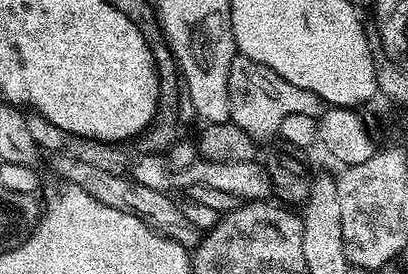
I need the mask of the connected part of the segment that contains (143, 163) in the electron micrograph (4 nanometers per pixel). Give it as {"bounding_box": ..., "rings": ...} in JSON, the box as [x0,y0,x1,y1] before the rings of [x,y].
{"bounding_box":[131,155,274,202],"rings":[[[149,155],[143,157],[134,164],[131,171],[133,180],[143,183],[143,187],[155,187],[155,191],[166,192],[170,187],[169,180],[173,180],[173,185],[182,191],[188,191],[194,185],[203,187],[215,187],[215,191],[227,191],[227,195],[236,197],[238,202],[247,201],[268,201],[274,196],[273,180],[269,178],[269,172],[265,170],[264,164],[260,160],[254,159],[247,163],[211,163],[204,159],[198,159],[192,165],[181,169],[180,172],[171,174],[166,162],[160,156]]]}

